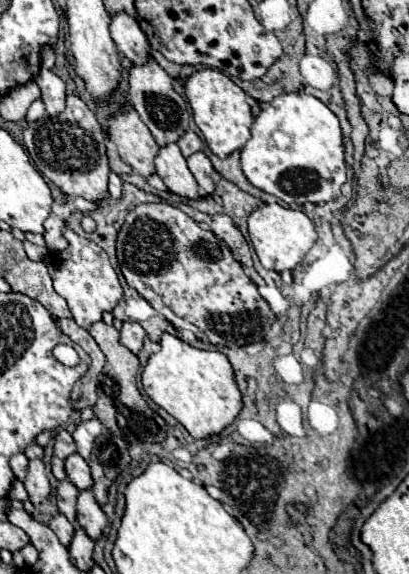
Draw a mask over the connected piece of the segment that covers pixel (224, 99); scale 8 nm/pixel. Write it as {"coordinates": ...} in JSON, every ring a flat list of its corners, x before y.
{"coordinates":[[217,69,195,71,185,83,185,93,191,103,193,119,195,119,197,127,201,129,207,145,219,159,229,157,233,151,241,149,247,143,247,139,251,137,249,129,253,123,253,113,247,103,245,91,241,87,237,87,227,75,223,75]]}

